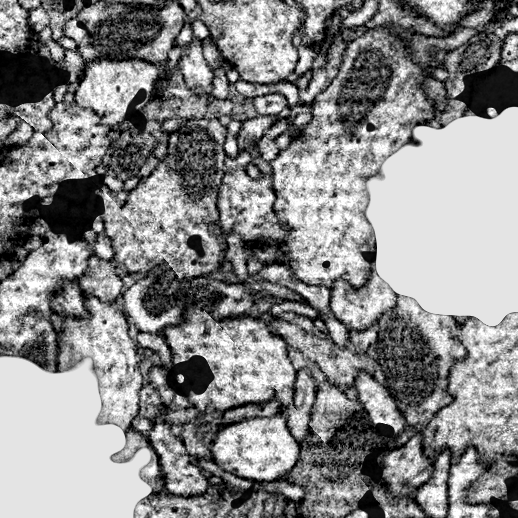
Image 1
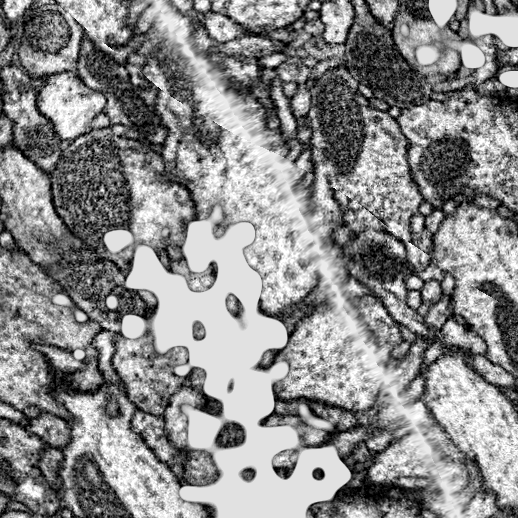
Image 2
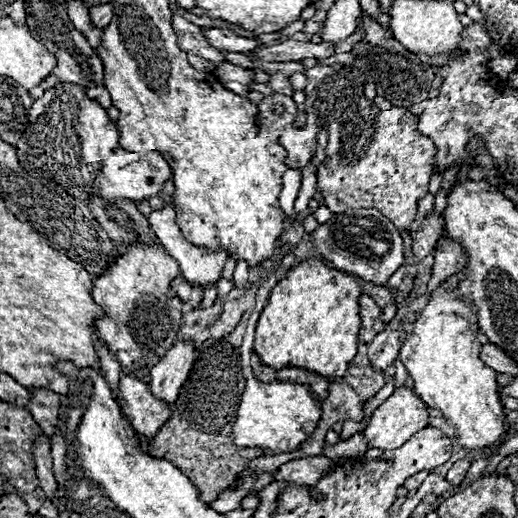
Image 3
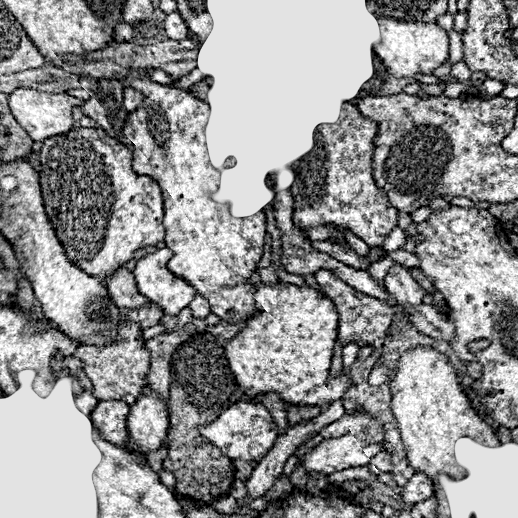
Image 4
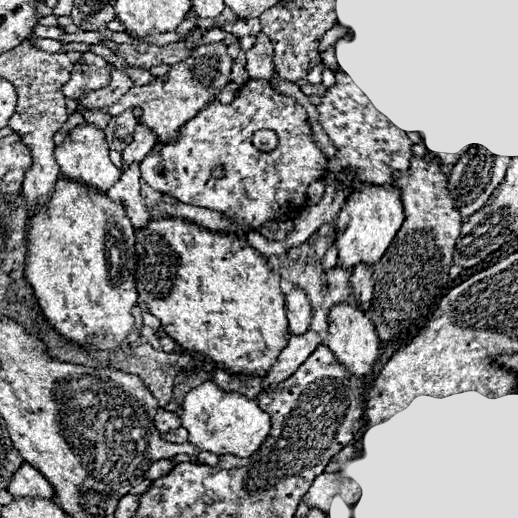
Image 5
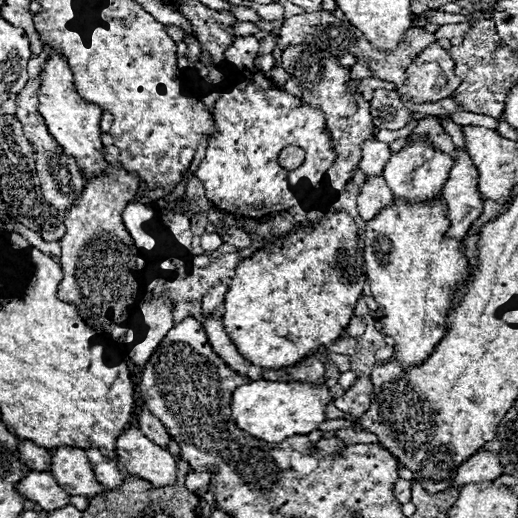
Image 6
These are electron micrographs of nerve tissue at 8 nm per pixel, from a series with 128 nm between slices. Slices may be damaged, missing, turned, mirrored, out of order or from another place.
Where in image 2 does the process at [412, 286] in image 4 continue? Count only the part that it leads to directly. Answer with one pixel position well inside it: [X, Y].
[432, 292]

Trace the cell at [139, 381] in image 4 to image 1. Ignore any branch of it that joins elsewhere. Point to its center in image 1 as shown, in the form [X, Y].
[416, 343]

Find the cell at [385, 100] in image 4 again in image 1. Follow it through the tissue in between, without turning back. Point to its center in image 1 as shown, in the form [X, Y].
[48, 164]

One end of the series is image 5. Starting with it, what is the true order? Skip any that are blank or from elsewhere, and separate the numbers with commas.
5, 6, 1, 3, 2, 4

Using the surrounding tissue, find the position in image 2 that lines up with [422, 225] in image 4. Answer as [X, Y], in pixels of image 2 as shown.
[443, 233]

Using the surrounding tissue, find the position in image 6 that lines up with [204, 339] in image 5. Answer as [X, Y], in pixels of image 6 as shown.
[316, 322]

